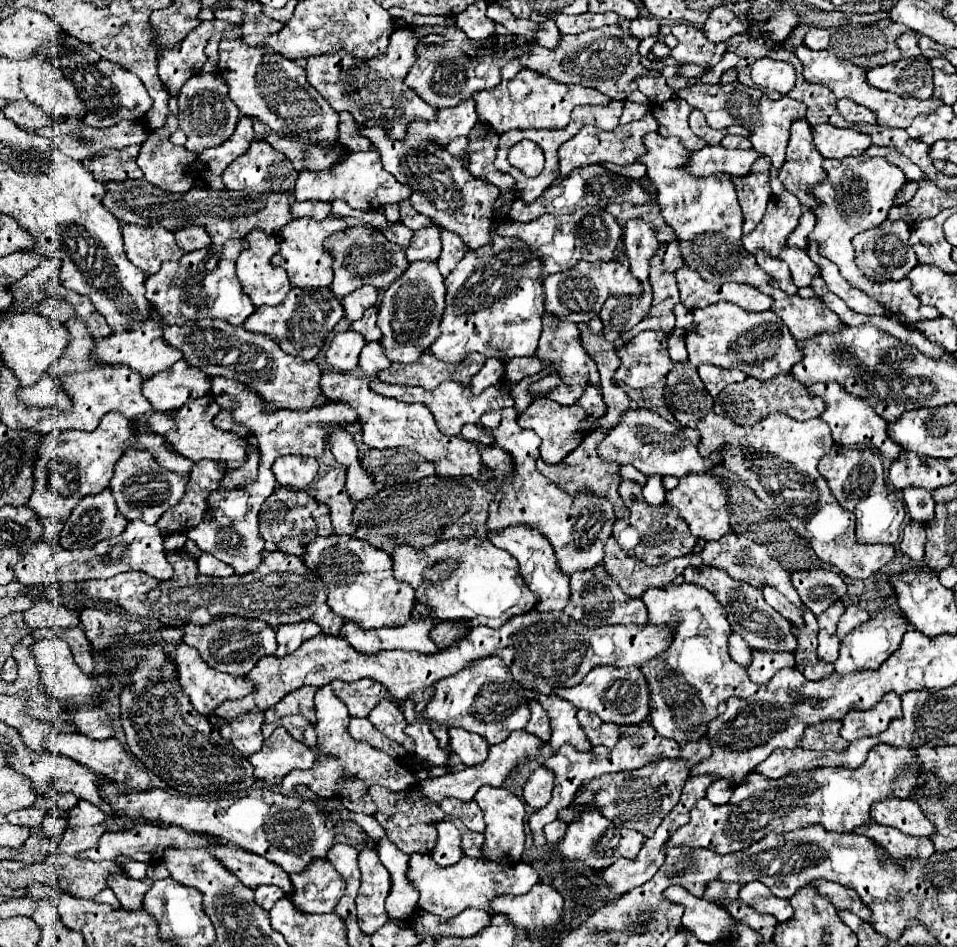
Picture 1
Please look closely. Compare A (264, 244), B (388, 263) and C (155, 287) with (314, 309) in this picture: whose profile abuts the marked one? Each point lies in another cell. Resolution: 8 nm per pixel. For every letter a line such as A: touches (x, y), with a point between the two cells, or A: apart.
A: touches (276, 304)
B: touches (333, 293)
C: touches (249, 316)

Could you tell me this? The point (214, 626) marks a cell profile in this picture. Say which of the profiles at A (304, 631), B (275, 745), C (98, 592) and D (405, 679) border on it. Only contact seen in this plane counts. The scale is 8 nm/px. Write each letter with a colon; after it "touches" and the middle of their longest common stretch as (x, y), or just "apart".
A: touches (276, 641)
B: apart
C: touches (232, 615)
D: touches (258, 662)

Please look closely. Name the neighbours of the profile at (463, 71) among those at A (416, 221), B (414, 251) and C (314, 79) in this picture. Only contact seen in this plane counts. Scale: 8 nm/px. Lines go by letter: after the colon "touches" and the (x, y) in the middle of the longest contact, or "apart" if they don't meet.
A: apart
B: apart
C: touches (410, 71)

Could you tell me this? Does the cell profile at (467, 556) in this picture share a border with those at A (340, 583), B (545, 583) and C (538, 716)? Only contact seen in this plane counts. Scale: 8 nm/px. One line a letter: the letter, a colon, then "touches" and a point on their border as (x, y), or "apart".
A: touches (403, 580)
B: touches (518, 569)
C: apart

